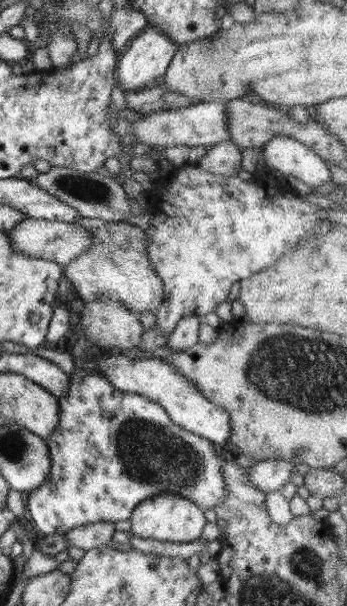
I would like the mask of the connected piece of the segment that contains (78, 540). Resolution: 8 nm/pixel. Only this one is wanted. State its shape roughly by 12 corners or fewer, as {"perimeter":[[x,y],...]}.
{"perimeter":[[96,522],[67,531],[70,546],[89,551],[107,545],[114,523]]}

